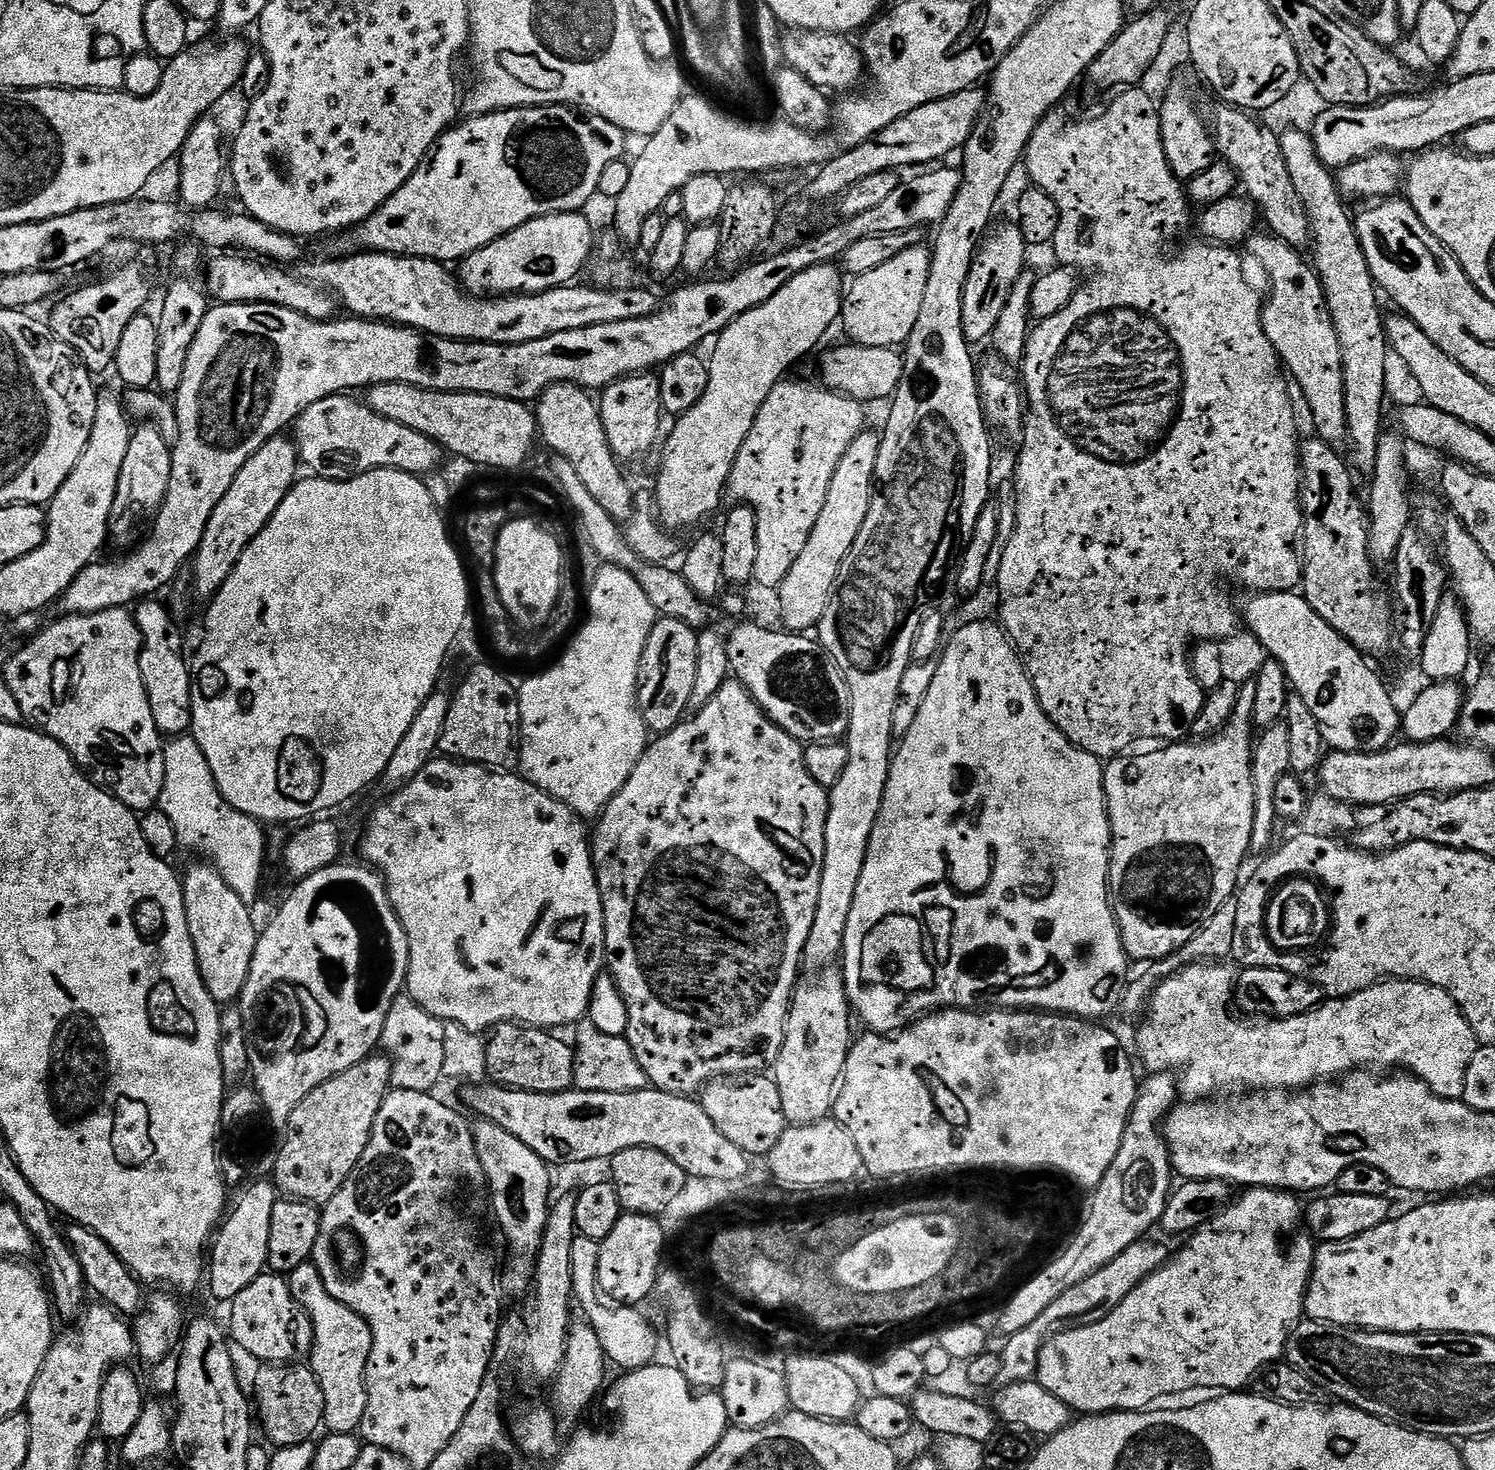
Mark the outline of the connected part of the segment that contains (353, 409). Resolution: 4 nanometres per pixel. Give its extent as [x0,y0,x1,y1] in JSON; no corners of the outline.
[294,394,442,477]

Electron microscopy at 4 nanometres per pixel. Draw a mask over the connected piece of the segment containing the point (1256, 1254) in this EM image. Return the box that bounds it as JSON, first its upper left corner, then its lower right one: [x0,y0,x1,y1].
[1035,1188,1317,1414]

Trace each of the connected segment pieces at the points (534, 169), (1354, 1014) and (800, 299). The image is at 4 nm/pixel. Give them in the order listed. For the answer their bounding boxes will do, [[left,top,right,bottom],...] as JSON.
[[335,104,626,262],[1135,962,1478,1101],[654,263,842,529]]

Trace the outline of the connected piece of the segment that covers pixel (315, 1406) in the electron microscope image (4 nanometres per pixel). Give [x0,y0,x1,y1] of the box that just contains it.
[254,1362,324,1448]

